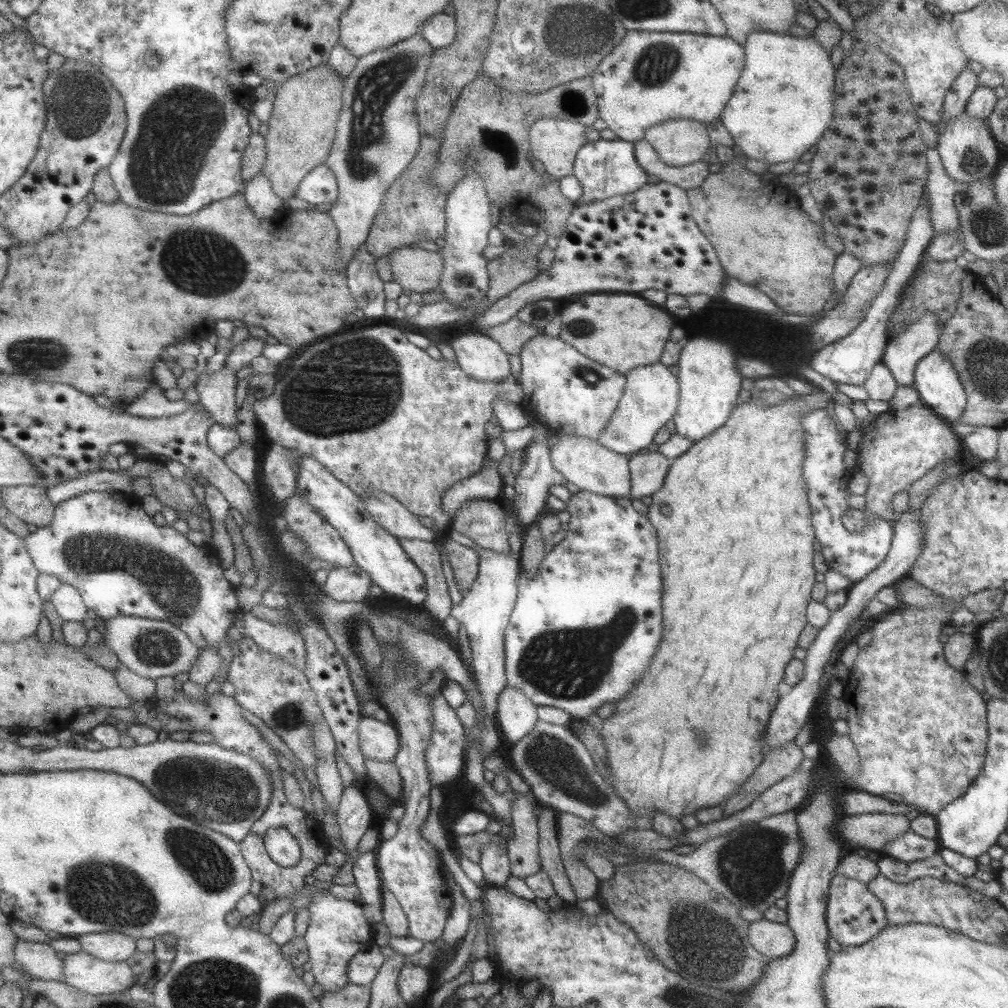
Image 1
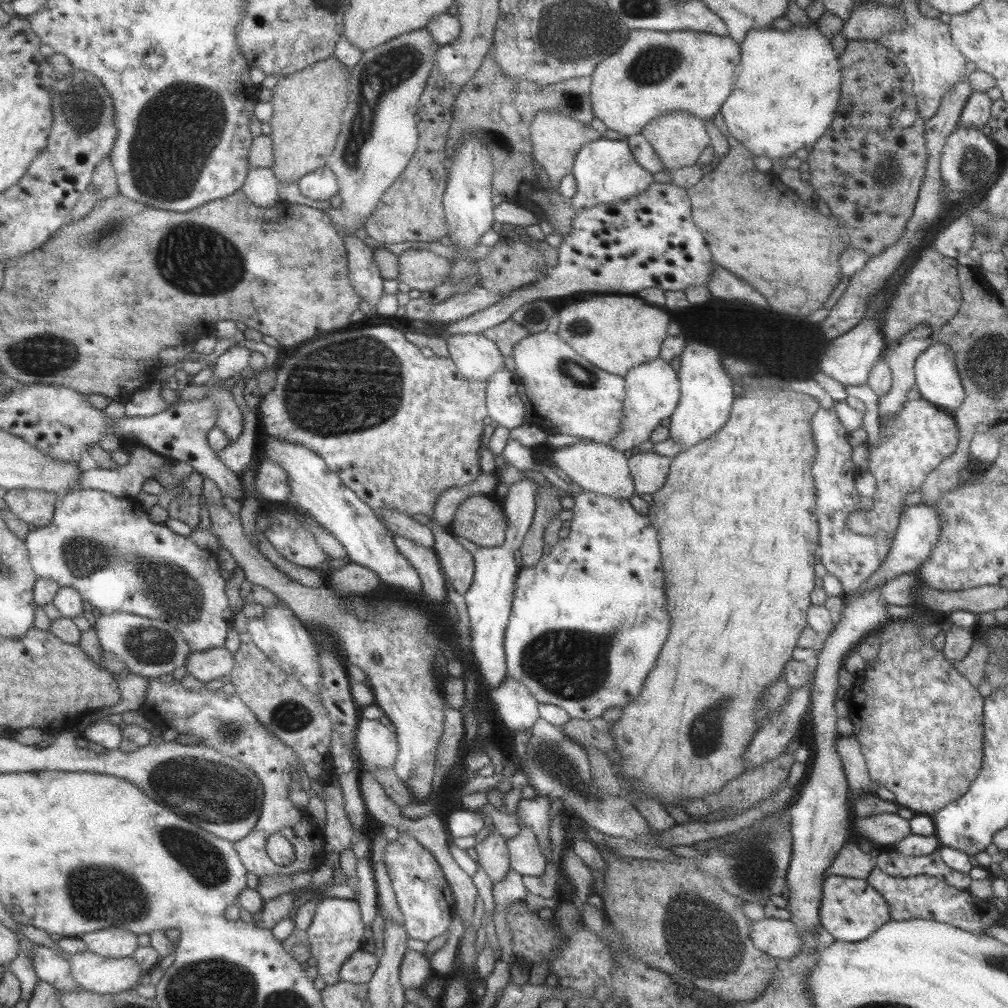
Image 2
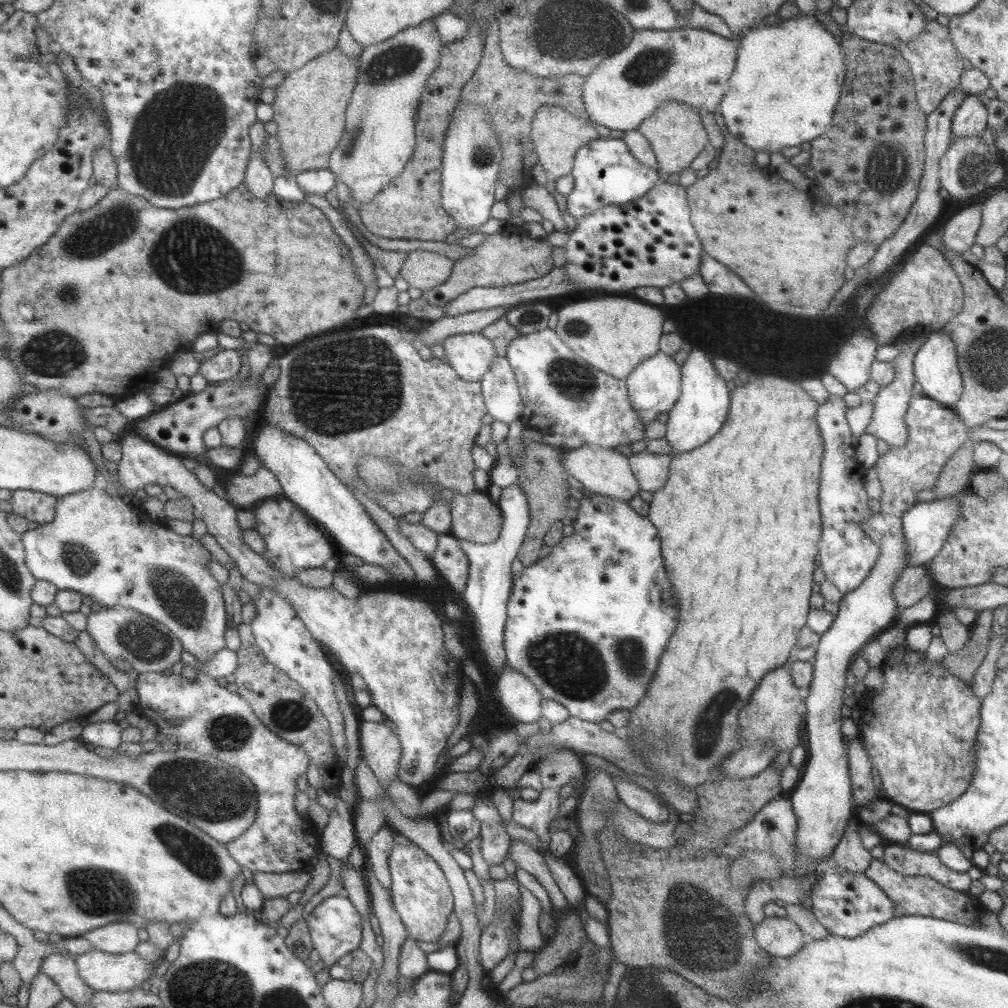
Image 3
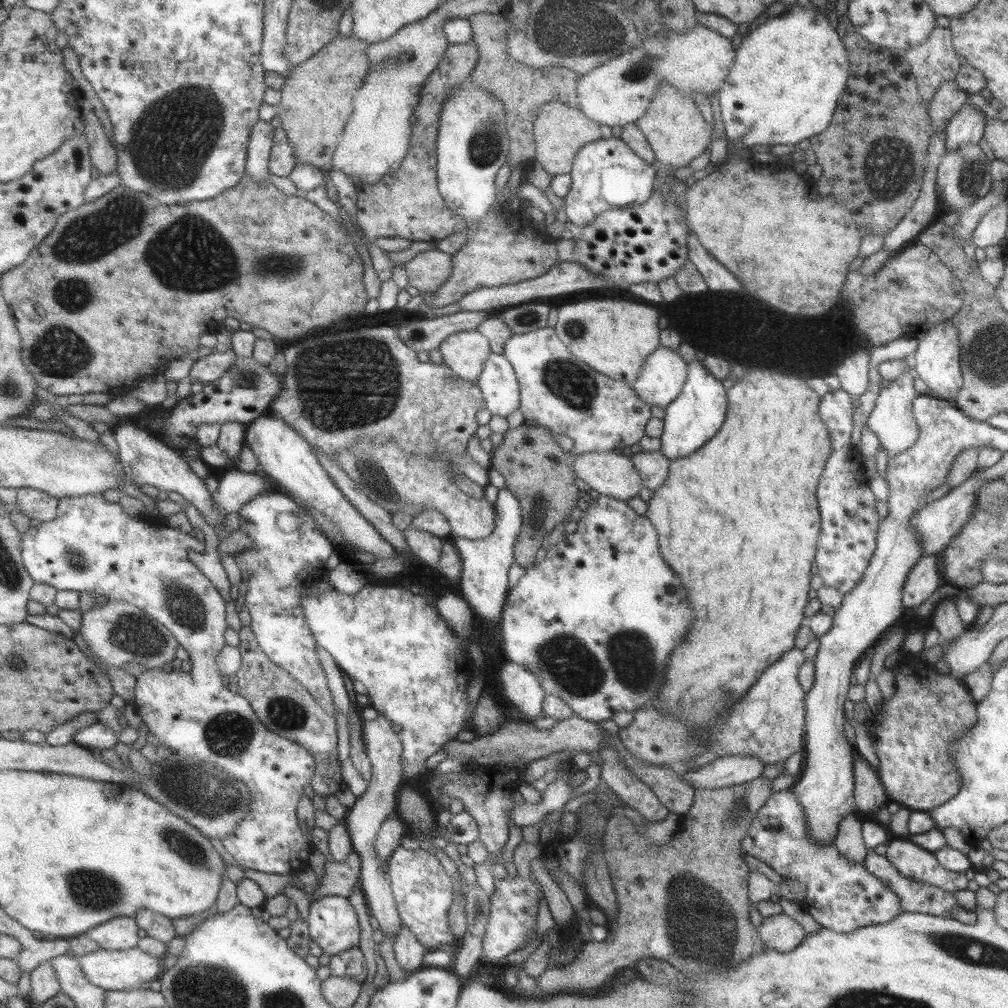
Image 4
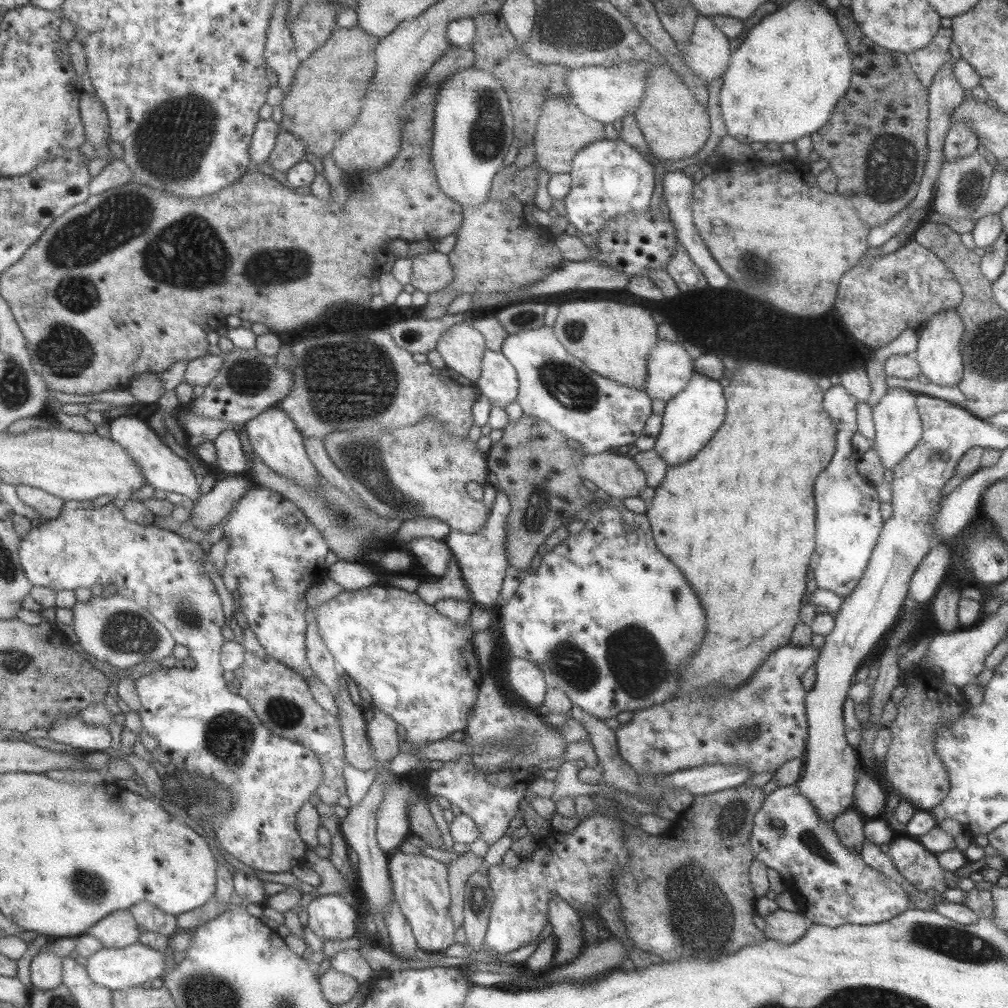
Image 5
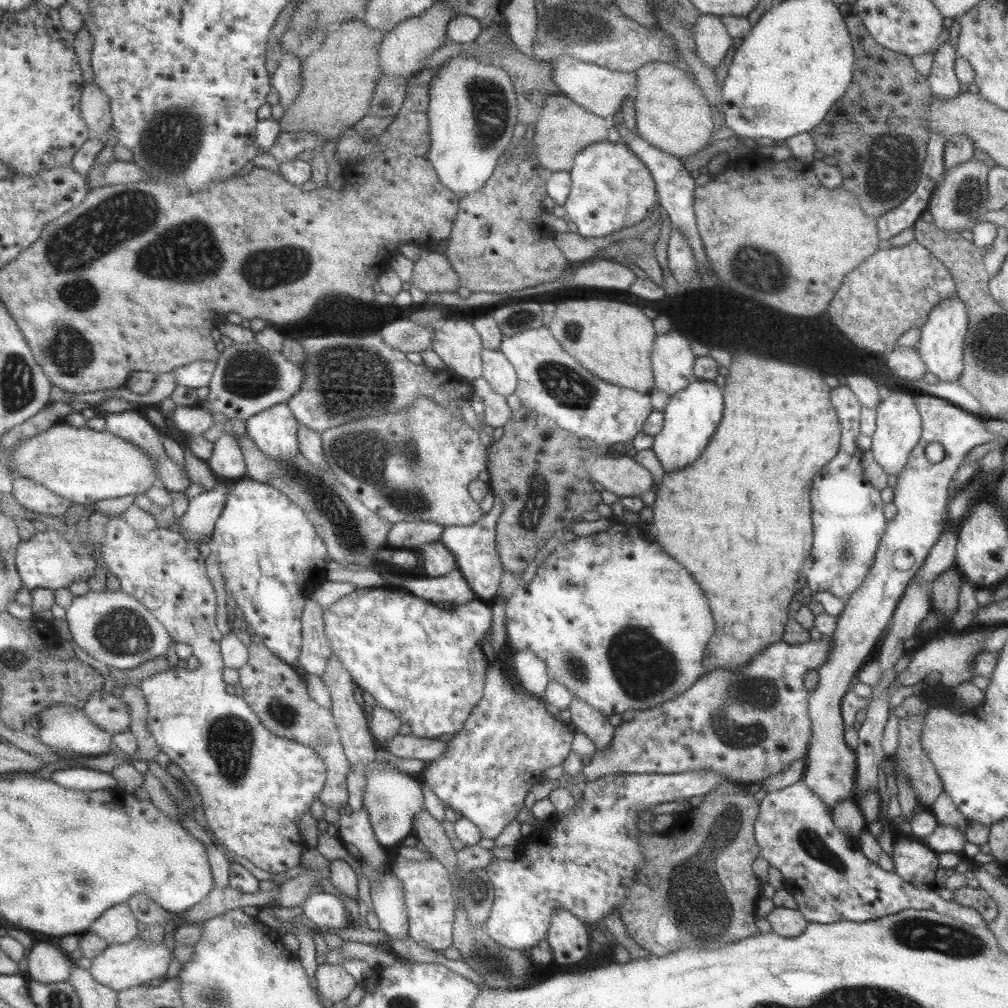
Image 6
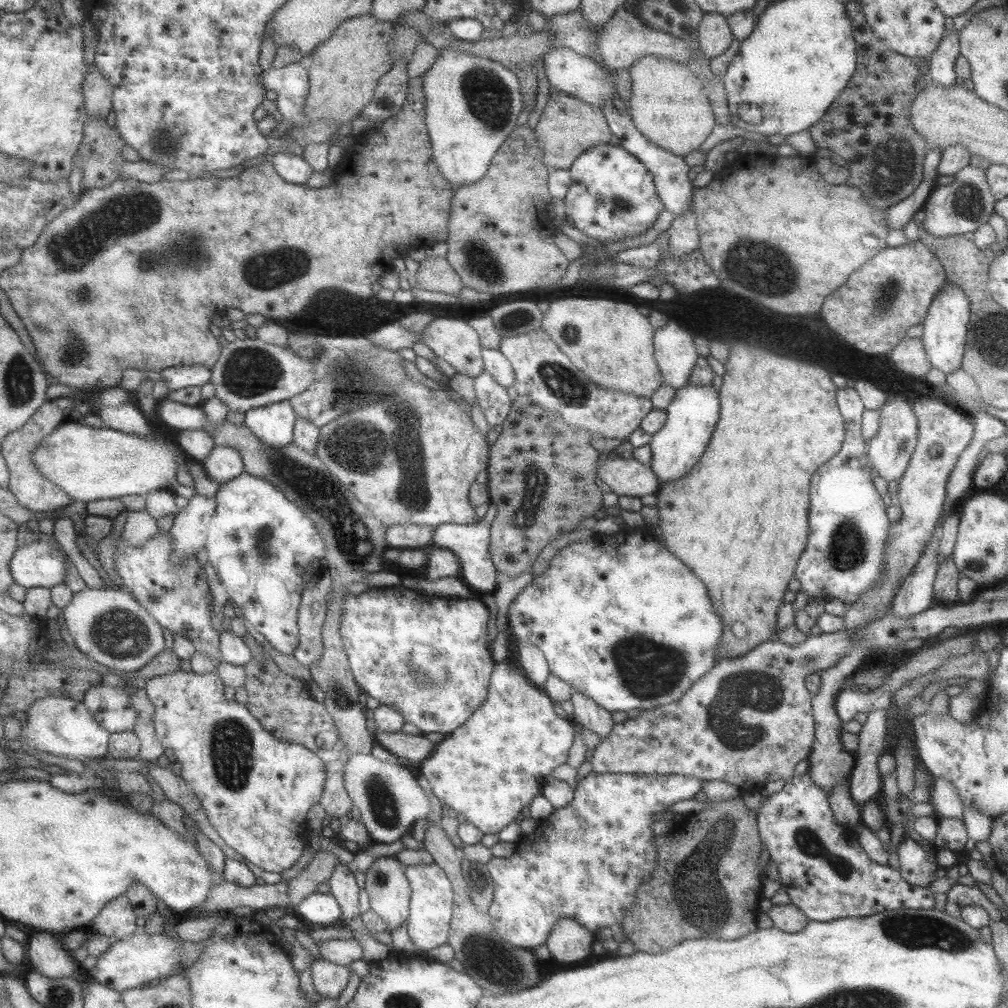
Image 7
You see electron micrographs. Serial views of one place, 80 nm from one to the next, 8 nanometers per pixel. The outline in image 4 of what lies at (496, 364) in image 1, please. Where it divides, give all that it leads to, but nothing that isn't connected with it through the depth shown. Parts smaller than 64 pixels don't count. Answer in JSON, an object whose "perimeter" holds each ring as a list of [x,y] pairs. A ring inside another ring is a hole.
{"perimeter":[[[476,329],[455,331],[446,336],[438,346],[443,363],[457,377],[475,382],[485,360],[489,358],[489,343]]]}

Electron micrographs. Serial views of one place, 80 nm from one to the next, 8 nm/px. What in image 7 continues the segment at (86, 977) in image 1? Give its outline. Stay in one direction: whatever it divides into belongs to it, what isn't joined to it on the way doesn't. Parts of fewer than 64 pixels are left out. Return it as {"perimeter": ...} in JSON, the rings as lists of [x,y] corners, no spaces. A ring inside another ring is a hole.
{"perimeter":[[[140,930],[131,933],[126,939],[114,940],[109,952],[98,959],[89,975],[122,993],[127,989],[141,987],[144,982],[170,977],[173,966],[179,964],[179,952],[177,942],[167,933],[161,931],[149,934]]]}

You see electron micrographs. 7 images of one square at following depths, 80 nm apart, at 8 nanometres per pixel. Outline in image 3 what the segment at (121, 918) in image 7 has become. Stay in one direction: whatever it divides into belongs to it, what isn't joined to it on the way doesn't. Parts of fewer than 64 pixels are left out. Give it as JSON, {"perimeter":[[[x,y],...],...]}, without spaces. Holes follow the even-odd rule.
{"perimeter":[[[116,922],[85,934],[95,949],[111,954],[133,952],[138,946],[137,927],[128,922]]]}

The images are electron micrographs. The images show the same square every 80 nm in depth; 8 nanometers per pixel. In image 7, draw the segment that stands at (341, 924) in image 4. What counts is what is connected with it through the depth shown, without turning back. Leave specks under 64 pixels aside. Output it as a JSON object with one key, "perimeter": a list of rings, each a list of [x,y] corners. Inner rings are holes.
{"perimeter":[[[315,891],[303,898],[297,904],[295,913],[311,924],[321,926],[336,926],[340,920],[340,908],[335,897],[330,893],[319,893]]]}

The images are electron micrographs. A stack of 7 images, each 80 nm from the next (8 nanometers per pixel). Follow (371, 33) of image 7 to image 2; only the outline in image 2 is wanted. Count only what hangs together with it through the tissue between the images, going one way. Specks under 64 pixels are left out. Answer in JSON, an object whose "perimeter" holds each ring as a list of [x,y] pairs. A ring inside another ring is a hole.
{"perimeter":[[[337,58],[316,60],[301,70],[283,75],[272,88],[271,126],[273,174],[278,183],[297,182],[304,174],[321,168],[334,149],[347,104],[350,70]]]}

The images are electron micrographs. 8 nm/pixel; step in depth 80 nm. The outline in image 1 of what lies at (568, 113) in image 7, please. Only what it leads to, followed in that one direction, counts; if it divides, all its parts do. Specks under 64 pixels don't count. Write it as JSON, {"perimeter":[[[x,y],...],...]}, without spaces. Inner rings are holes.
{"perimeter":[[[543,117],[535,119],[529,127],[529,155],[530,158],[535,158],[543,164],[546,173],[551,178],[559,180],[563,176],[573,174],[574,158],[579,147],[585,143],[595,142],[599,138],[599,131],[584,124],[579,124],[579,122],[555,117]]]}

